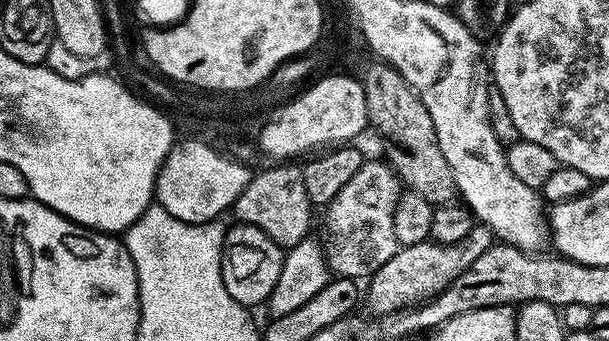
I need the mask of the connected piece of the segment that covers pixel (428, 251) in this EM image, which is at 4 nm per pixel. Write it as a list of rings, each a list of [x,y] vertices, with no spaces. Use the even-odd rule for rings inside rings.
[[[474,225],[467,237],[463,241],[454,243],[435,243],[426,241],[407,245],[406,247],[398,246],[396,253],[379,269],[375,274],[369,276],[367,286],[369,292],[364,292],[363,299],[369,302],[368,314],[373,317],[382,317],[391,315],[394,311],[404,311],[407,307],[416,307],[419,303],[424,303],[434,299],[439,292],[447,289],[459,273],[467,273],[471,265],[475,265],[478,257],[483,257],[487,249],[495,246],[495,236],[487,226]]]

